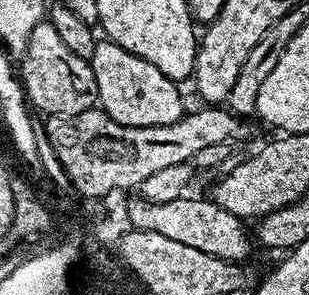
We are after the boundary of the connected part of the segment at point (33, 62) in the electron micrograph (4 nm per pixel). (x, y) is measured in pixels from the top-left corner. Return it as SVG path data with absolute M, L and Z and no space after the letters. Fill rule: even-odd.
M41 21L30 33L28 38L28 48L23 53L22 62L24 64L18 67L18 75L22 80L24 94L27 96L27 102L33 108L44 111L45 116L50 115L77 115L83 111L91 111L98 103L98 81L94 81L94 69L91 62L76 54L70 53L66 45L58 38L54 25L47 21Z

